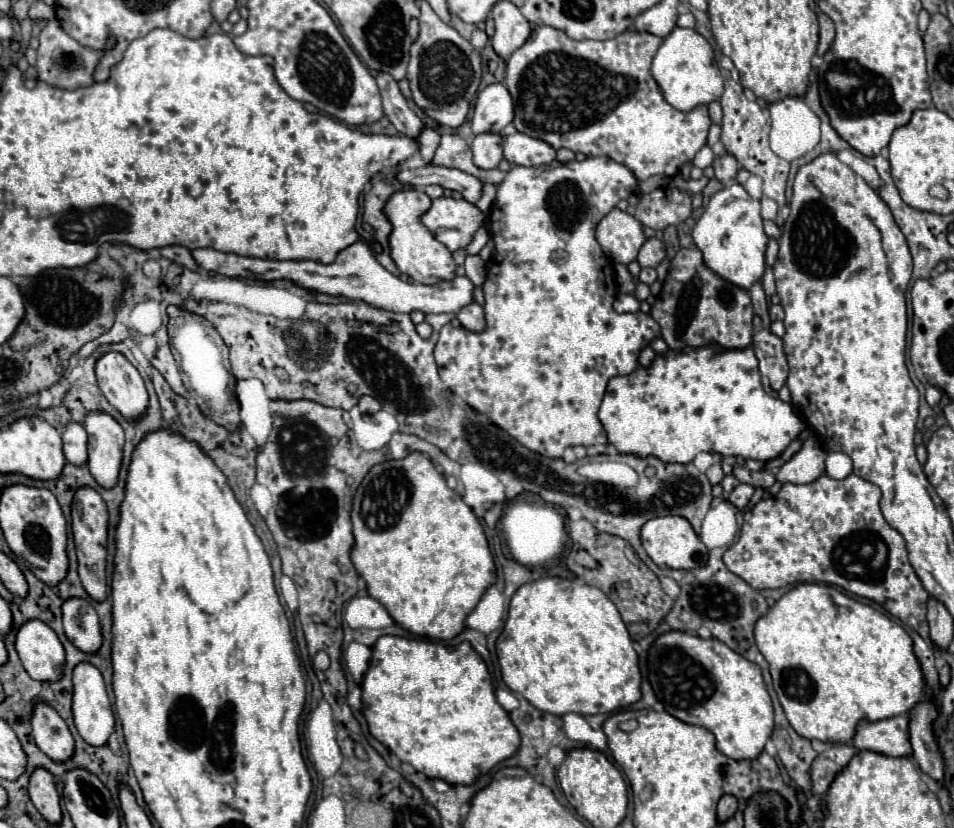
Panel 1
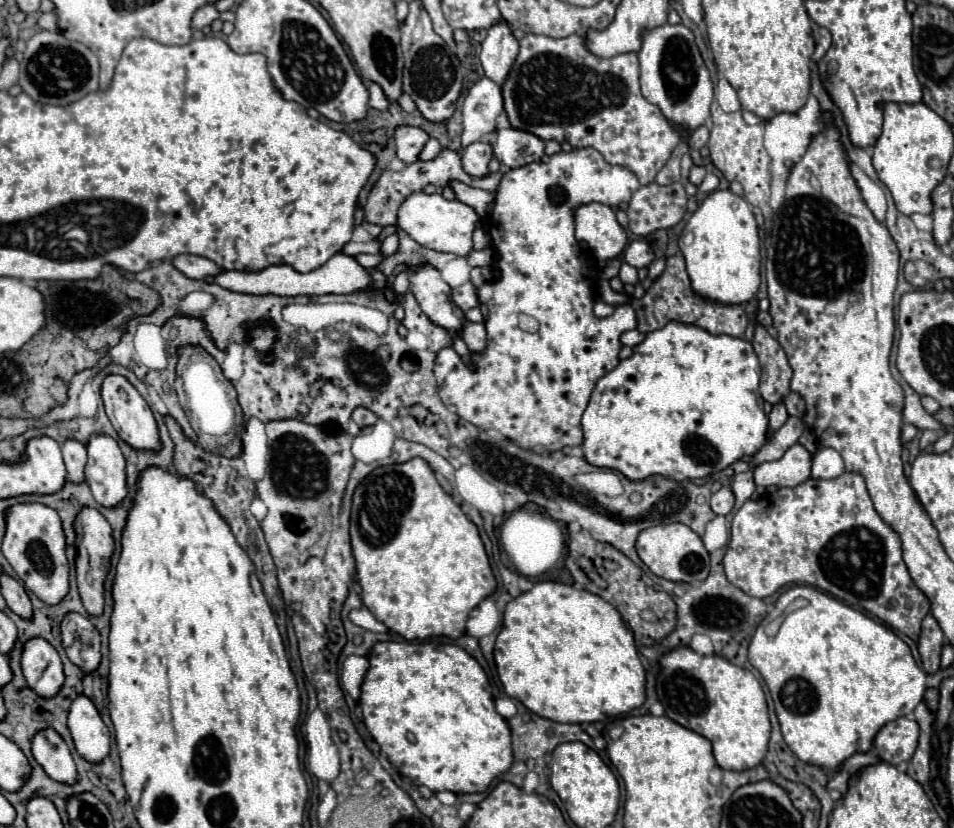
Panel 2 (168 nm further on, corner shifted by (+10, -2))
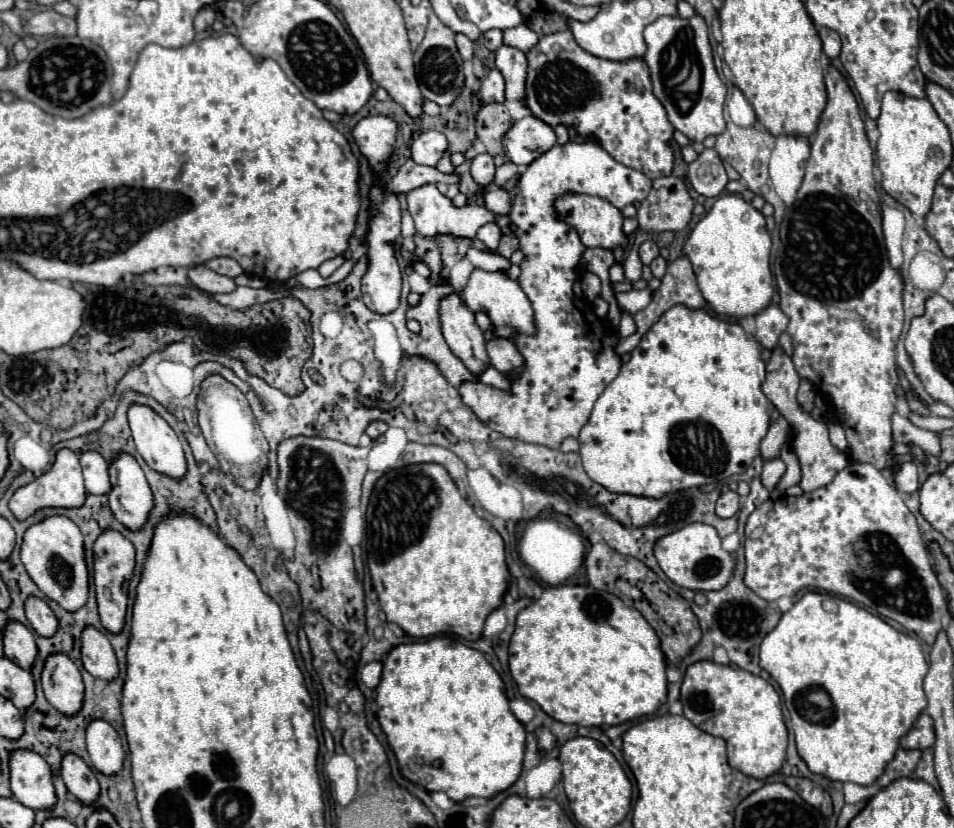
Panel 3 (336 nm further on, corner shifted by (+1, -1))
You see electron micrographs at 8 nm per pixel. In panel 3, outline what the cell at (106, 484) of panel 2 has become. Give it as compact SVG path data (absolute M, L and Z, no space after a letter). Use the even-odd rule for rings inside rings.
M118 452L108 466L108 474L112 484L112 490L108 492L110 510L126 528L138 530L138 526L146 522L150 506L154 506L152 490L140 464L132 454Z

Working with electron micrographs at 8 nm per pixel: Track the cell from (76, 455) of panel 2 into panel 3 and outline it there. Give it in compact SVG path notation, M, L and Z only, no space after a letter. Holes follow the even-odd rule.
M82 452L80 466L84 470L84 486L90 494L106 494L106 490L110 490L110 480L106 474L108 462L98 452Z

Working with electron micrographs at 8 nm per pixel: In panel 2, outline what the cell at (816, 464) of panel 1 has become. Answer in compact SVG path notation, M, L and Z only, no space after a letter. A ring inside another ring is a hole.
M797 443L781 459L757 465L753 477L761 487L795 487L811 477L811 453Z

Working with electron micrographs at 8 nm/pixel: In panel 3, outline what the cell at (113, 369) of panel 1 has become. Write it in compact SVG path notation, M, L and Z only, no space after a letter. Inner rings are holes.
M132 402L128 406L126 416L128 416L128 424L130 424L130 430L132 430L136 450L140 452L144 462L160 474L166 474L166 476L172 476L172 478L182 478L184 472L186 472L186 460L184 460L182 444L180 444L178 436L174 434L174 430L168 426L168 422L160 414L156 414L150 406L144 406L144 404L138 404L138 402Z

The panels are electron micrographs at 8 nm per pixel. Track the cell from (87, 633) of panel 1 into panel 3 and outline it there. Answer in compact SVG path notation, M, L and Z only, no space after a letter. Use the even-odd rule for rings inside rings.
M86 626L82 632L82 664L90 674L94 674L94 678L106 678L110 682L118 676L118 662L110 646L110 640L94 626Z

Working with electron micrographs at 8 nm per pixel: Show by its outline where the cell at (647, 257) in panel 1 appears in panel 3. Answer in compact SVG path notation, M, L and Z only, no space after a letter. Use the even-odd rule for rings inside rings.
M646 240L642 246L640 246L640 260L644 266L648 266L656 256L660 254L658 246L652 242L652 240Z

